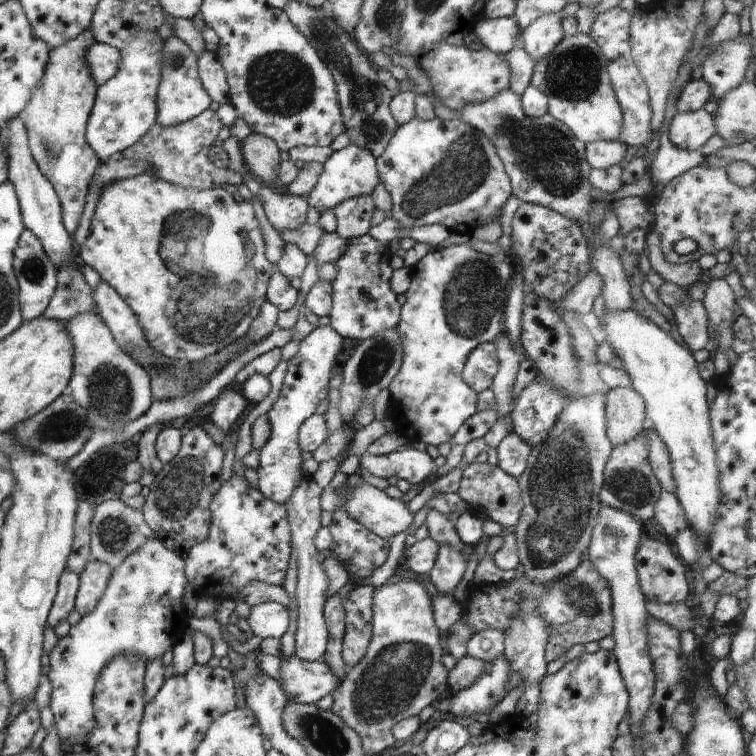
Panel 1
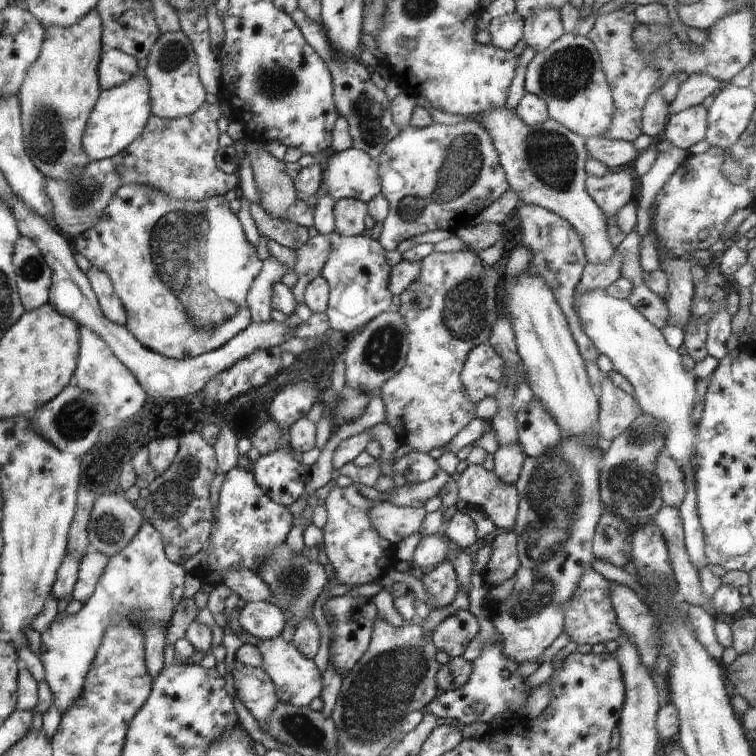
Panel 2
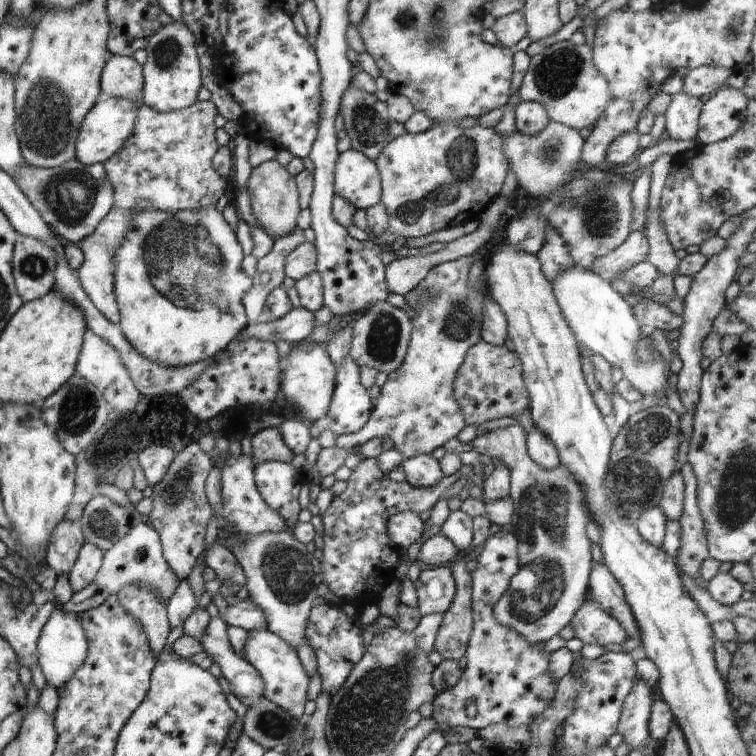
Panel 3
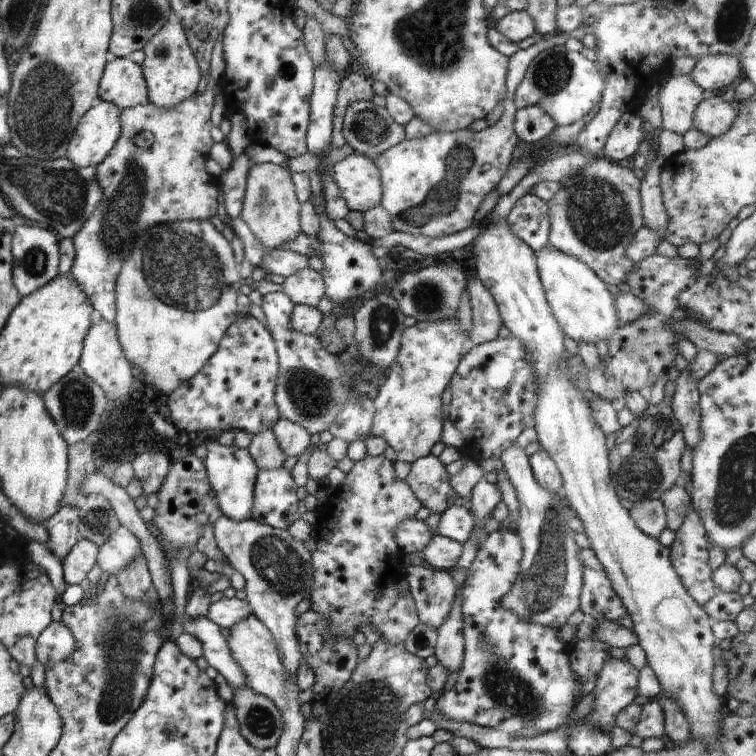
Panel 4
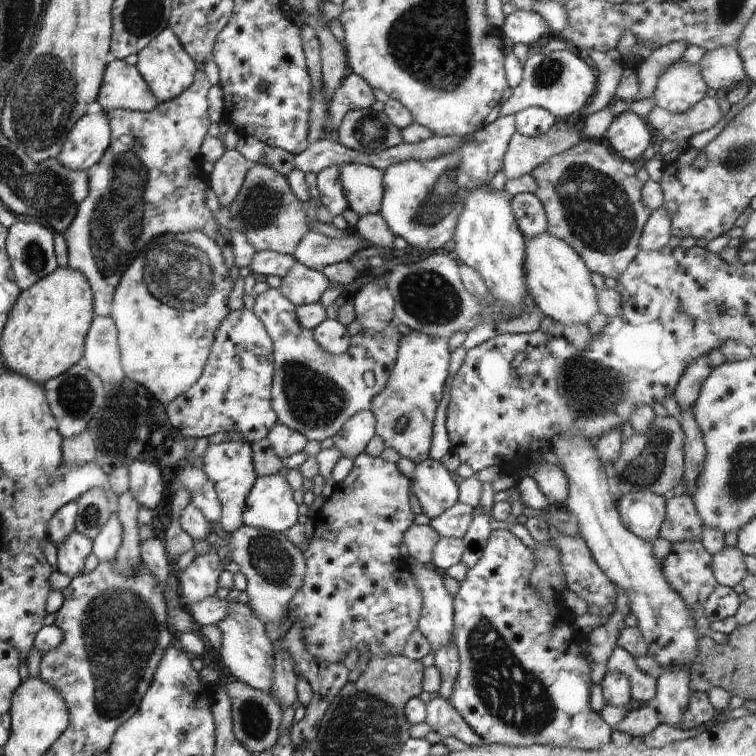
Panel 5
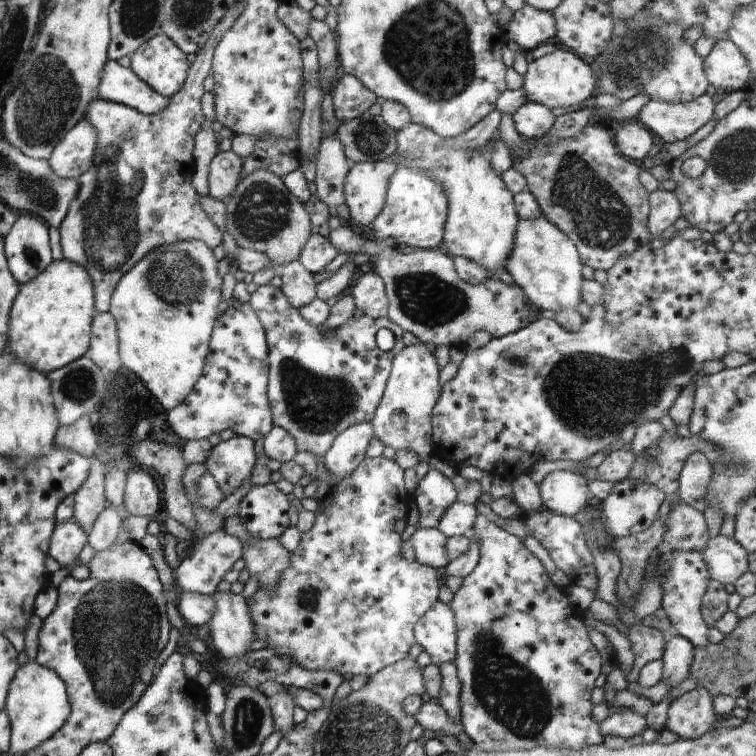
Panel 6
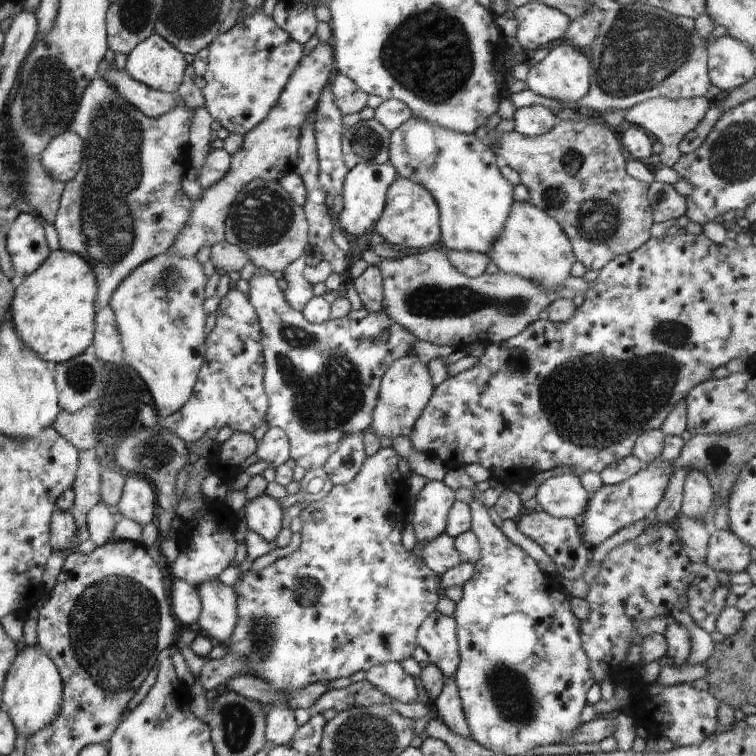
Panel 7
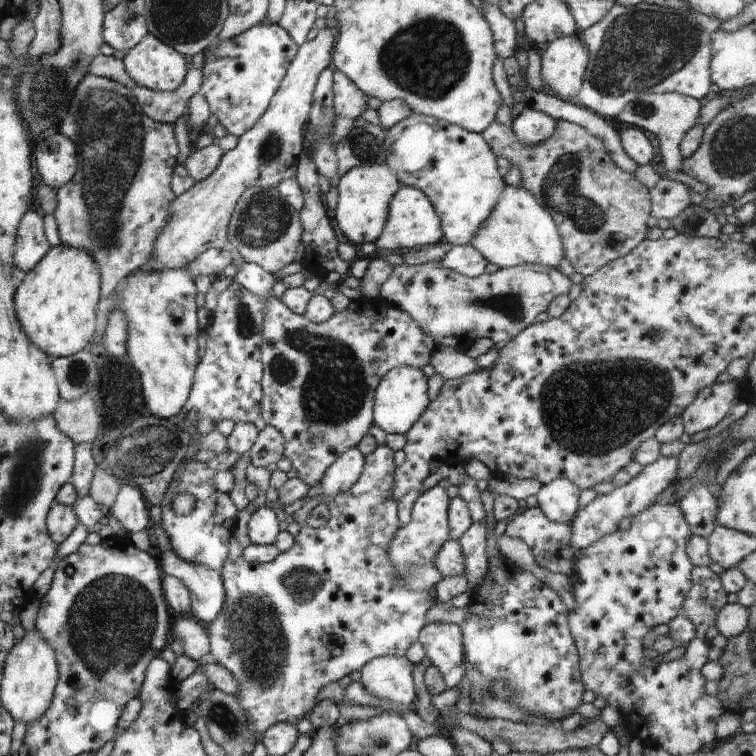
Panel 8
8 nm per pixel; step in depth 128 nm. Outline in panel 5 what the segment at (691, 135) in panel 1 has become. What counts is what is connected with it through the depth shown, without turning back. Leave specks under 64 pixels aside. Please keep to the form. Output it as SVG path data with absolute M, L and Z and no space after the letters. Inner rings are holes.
M680 58L660 74L653 97L660 108L684 114L706 96L707 88L698 64Z

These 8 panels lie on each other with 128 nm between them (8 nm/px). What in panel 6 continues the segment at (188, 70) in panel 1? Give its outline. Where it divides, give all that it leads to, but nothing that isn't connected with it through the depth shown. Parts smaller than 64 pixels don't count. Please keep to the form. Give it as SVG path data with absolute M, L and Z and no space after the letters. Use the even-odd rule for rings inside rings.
M161 30L130 57L132 72L164 98L176 94L188 76L186 55Z

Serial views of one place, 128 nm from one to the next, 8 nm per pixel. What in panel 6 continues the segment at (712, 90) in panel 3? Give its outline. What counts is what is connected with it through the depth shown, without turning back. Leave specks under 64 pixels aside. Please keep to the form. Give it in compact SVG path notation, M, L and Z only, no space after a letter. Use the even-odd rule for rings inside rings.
M729 38L716 41L703 62L709 84L715 86L720 94L748 89L753 80L748 60Z

